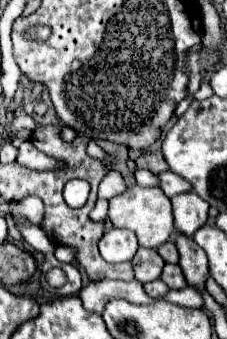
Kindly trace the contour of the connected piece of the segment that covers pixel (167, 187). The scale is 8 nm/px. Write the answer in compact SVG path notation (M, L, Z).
M162 172L158 178L160 178L160 188L164 190L164 194L168 198L174 198L176 194L192 192L192 186L184 178L180 178L178 174L174 174L174 172Z

